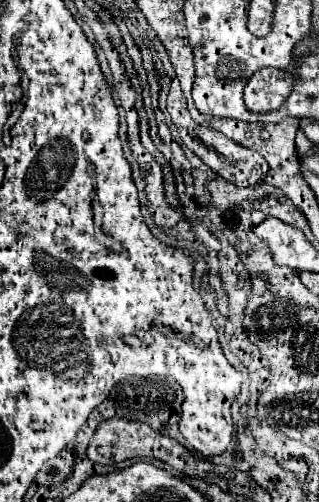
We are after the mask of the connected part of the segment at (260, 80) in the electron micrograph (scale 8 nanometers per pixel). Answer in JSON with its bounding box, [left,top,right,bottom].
[244,68,294,114]

